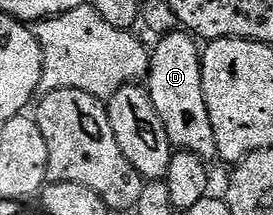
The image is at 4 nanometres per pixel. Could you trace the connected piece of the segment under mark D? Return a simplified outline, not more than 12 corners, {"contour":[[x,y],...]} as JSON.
{"contour":[[195,36],[150,51],[148,90],[171,147],[217,160]]}

